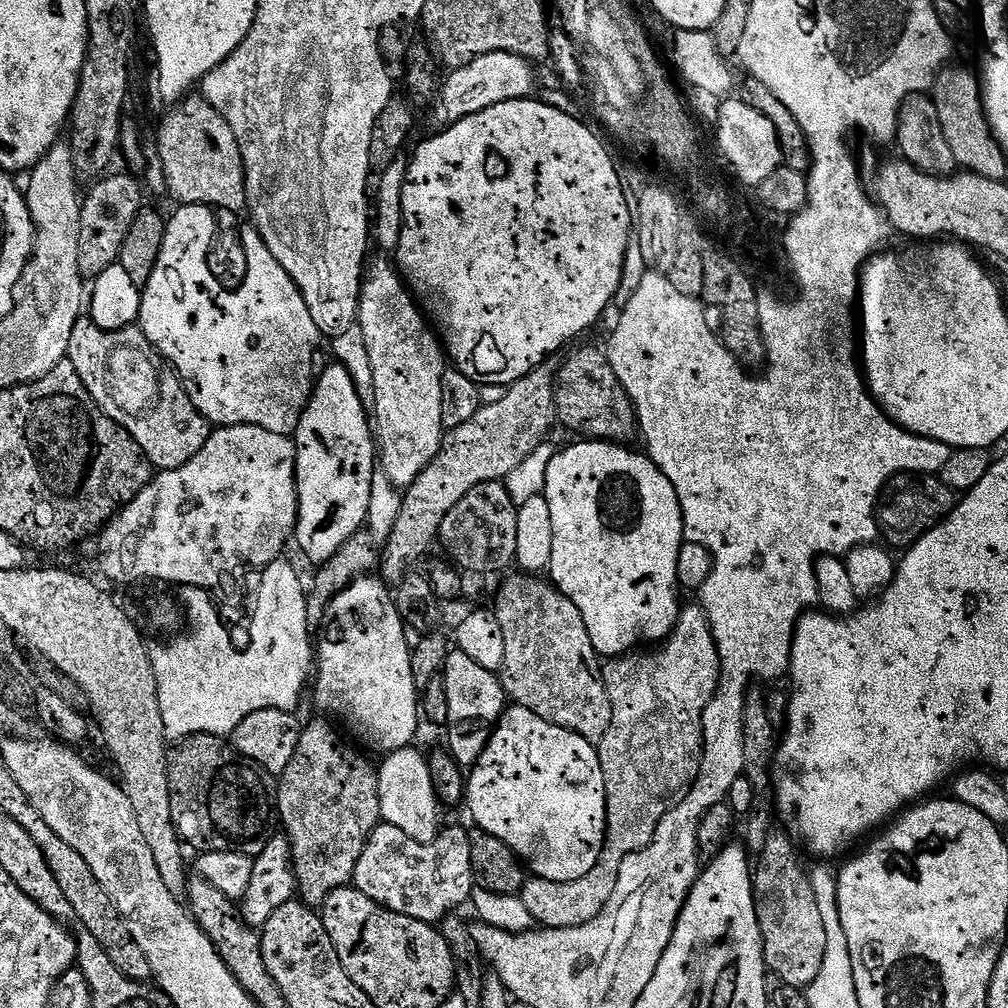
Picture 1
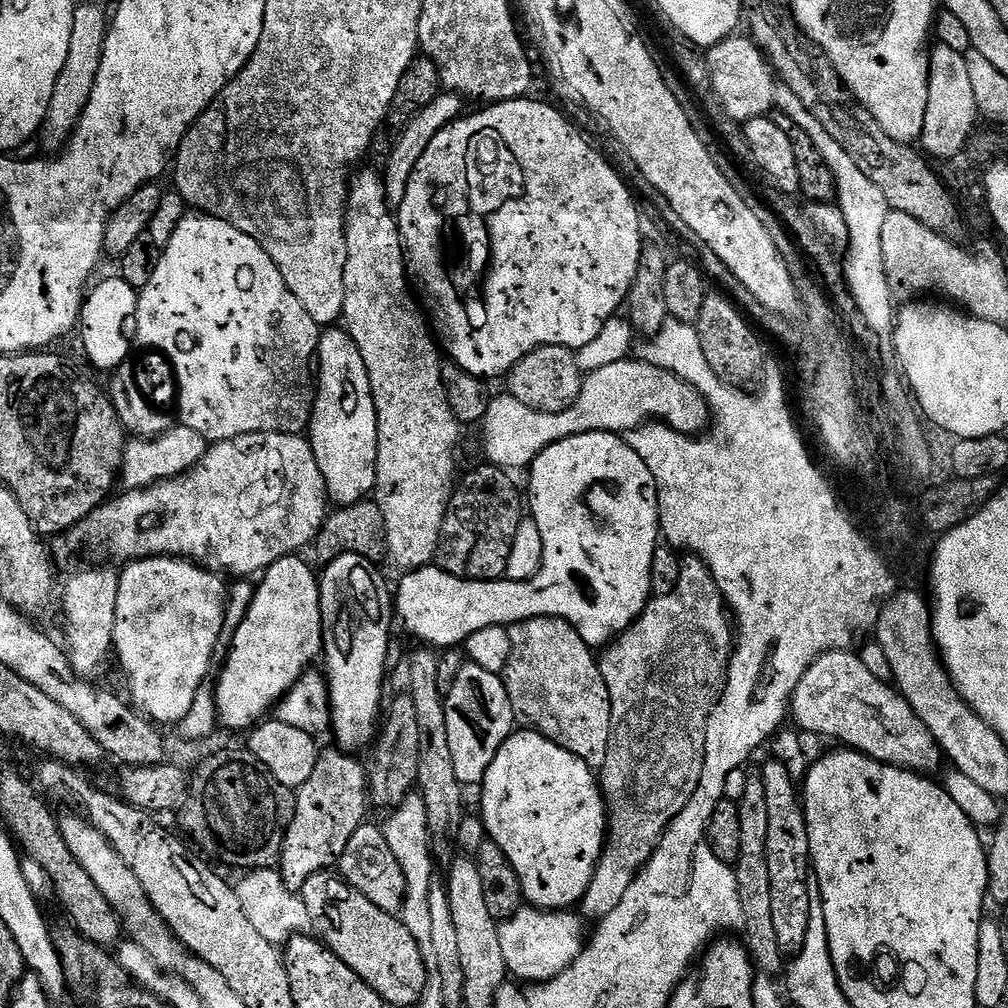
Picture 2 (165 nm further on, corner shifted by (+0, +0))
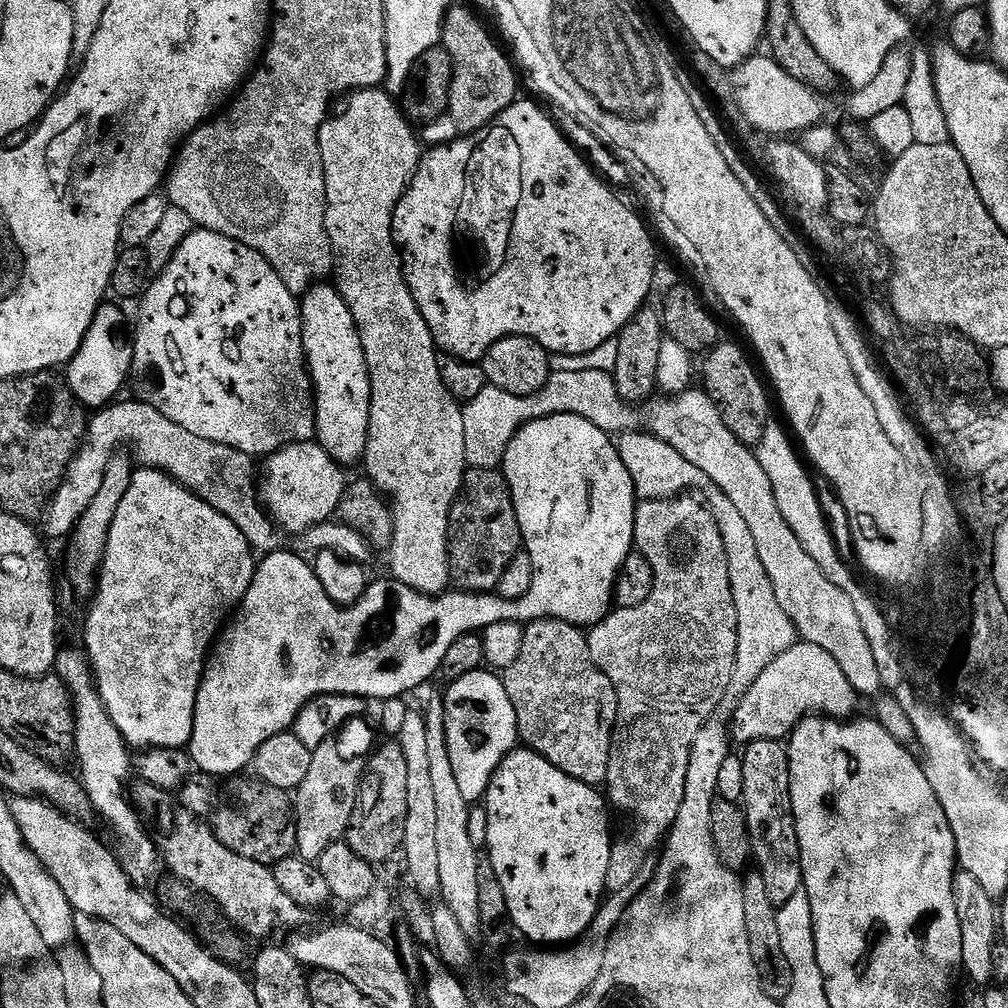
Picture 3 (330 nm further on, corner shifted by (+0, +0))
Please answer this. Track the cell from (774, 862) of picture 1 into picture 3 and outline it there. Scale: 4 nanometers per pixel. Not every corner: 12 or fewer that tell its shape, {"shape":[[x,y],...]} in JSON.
{"shape":[[743,749],[742,807],[766,894],[804,886],[788,749]]}

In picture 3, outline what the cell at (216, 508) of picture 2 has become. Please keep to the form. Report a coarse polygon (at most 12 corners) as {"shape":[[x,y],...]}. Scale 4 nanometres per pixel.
{"shape":[[319,442],[267,457],[258,495],[285,533],[337,515],[345,469]]}

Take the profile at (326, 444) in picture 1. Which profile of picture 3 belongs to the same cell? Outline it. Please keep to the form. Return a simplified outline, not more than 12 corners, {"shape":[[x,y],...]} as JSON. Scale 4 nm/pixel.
{"shape":[[335,286],[303,297],[315,439],[340,465],[368,451],[372,387]]}

